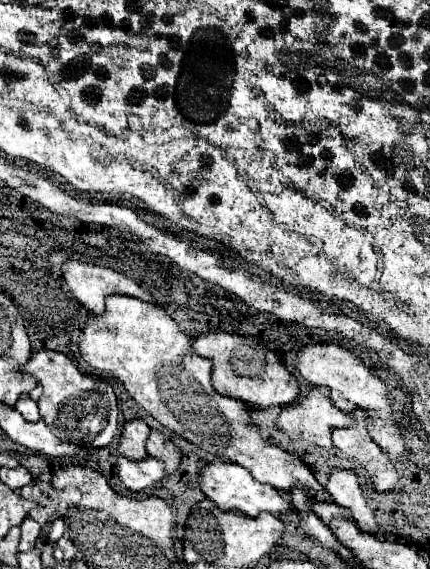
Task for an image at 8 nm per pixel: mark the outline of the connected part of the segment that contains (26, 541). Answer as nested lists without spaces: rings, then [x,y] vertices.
[[[26,517],[24,523],[20,525],[20,529],[22,529],[22,537],[20,537],[18,551],[30,551],[30,549],[34,549],[36,539],[40,537],[40,525],[34,519]]]

